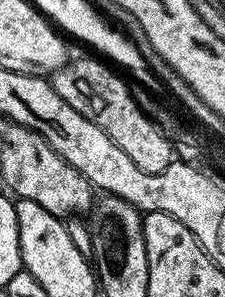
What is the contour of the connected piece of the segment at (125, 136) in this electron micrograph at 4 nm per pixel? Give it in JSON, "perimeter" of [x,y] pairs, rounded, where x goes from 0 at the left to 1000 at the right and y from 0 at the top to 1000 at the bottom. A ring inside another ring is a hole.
{"perimeter":[[[440,195],[333,199],[289,212],[276,232],[222,256],[222,276],[258,327],[276,327],[293,354],[347,367],[364,394],[418,407],[418,421],[436,421],[436,434],[453,434],[453,448],[471,448],[471,461],[489,461],[489,475],[507,475],[507,488],[524,488],[524,502],[542,502],[542,515],[560,515],[560,529],[578,529],[578,542],[596,542],[613,569],[644,582],[720,582],[720,569],[773,545],[764,471],[604,350],[573,283],[551,283],[493,239],[493,222],[458,226]]]}

